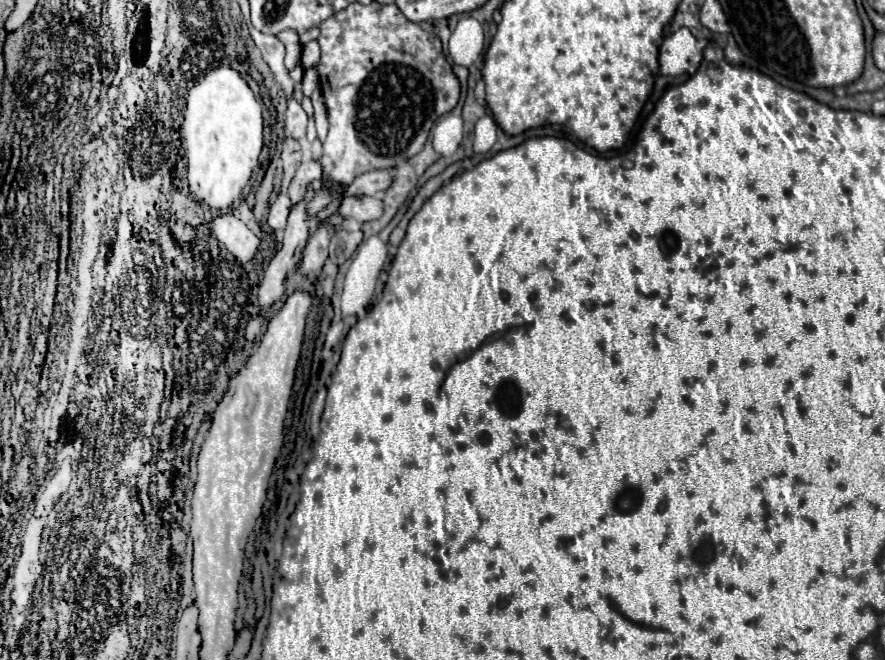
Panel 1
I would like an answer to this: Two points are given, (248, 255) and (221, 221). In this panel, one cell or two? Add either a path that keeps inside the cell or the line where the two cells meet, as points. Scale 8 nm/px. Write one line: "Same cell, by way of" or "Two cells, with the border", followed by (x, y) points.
Same cell, by way of (231, 239)

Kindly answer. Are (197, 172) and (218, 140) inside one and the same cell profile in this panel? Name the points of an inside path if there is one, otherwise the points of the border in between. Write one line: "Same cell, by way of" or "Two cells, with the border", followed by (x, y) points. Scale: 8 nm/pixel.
Same cell, by way of (212, 155)

